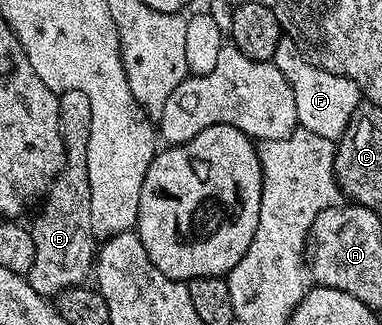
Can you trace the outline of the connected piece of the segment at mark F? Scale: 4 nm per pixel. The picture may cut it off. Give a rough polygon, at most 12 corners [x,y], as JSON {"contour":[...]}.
{"contour":[[287,36],[274,61],[298,126],[338,140],[362,91],[311,62]]}

